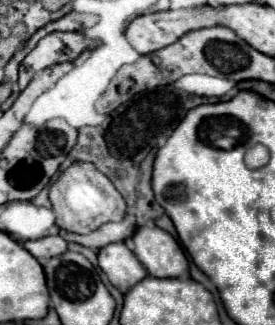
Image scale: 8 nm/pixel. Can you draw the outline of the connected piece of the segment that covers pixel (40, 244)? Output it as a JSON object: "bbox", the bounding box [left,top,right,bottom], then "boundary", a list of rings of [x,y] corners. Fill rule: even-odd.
{"bbox":[24,237,68,259],"boundary":[[[42,237],[36,241],[26,241],[24,247],[36,257],[36,259],[50,259],[50,257],[58,257],[62,253],[68,251],[68,243],[62,237]]]}

